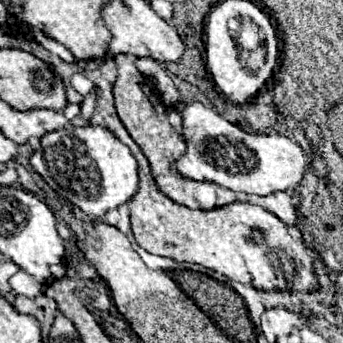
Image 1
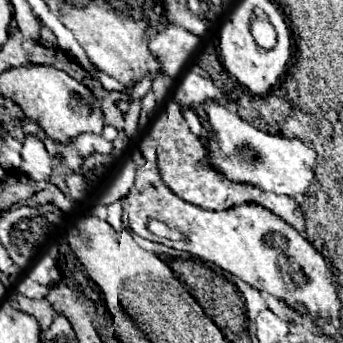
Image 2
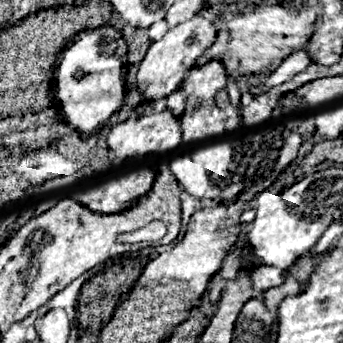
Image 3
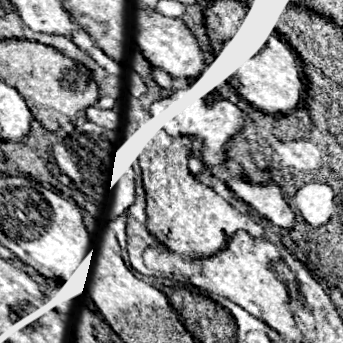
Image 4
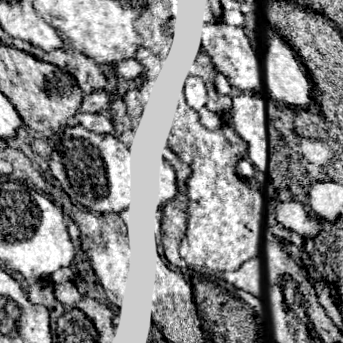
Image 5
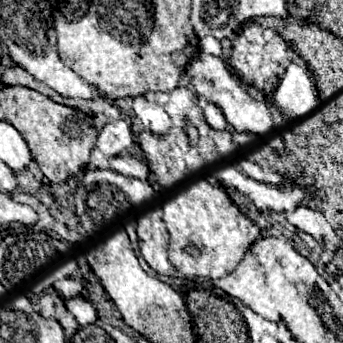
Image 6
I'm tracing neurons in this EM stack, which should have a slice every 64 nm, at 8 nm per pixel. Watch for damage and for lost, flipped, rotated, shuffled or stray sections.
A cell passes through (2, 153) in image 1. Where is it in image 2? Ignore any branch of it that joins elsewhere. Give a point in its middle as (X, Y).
(36, 161)

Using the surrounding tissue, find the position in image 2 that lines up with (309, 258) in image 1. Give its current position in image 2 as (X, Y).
(319, 262)

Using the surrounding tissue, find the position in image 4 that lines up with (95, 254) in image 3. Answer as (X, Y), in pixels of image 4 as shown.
(217, 281)

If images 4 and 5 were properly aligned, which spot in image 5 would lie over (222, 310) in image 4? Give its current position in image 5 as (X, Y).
(249, 304)

